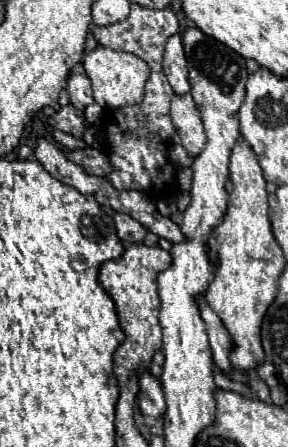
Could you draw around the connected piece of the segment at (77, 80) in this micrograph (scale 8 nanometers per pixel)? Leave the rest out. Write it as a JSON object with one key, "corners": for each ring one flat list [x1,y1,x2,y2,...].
{"corners":[[72,74,68,78,68,86,66,92,70,96,70,102,78,108,84,110,88,104,94,102,92,98,92,88,90,88,90,80,84,74]]}

